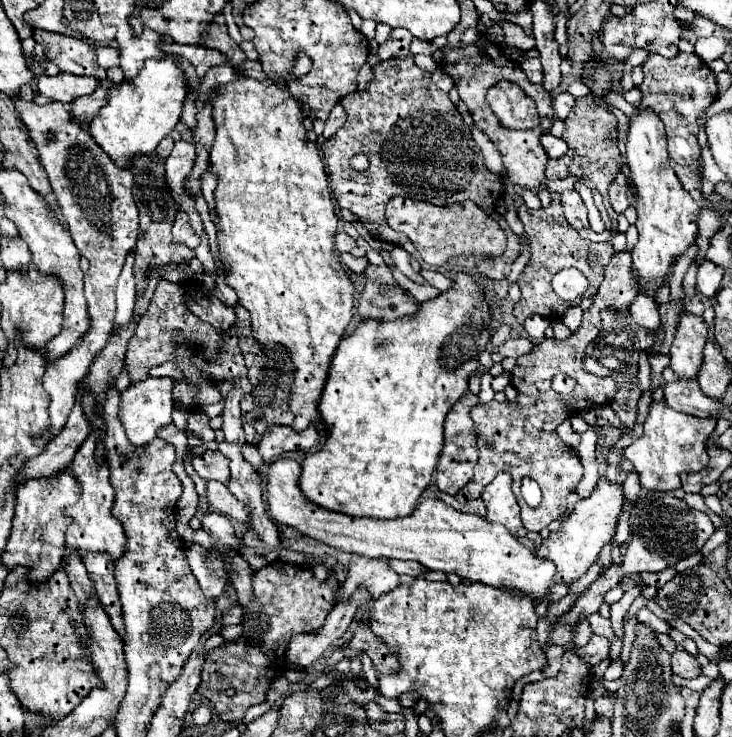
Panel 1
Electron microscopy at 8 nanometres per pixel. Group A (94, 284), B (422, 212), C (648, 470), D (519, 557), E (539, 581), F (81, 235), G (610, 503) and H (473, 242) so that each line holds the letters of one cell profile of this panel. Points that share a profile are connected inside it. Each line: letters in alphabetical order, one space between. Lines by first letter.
A F
B H
C
D E
G

